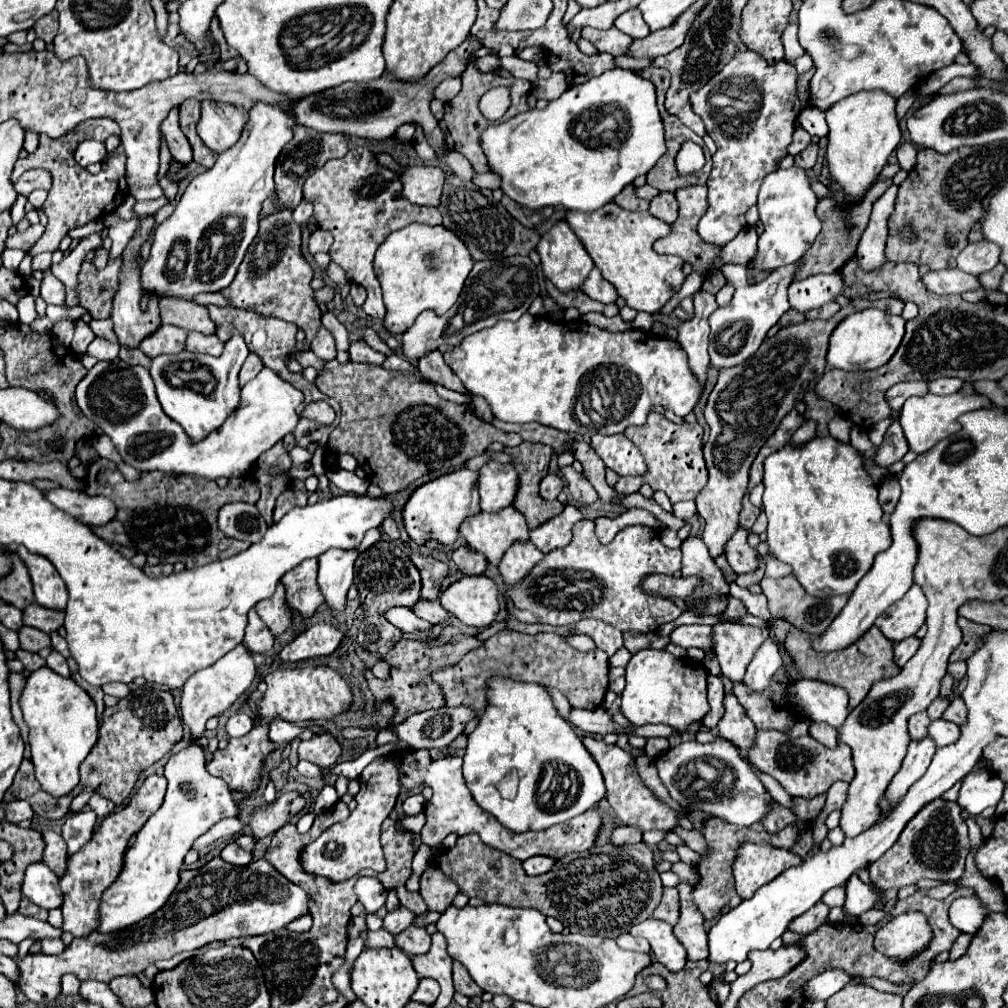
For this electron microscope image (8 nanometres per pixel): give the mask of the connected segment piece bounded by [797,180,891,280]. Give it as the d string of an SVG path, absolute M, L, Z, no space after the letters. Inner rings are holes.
M881 180L877 184L873 184L869 188L869 192L863 198L863 204L853 206L853 208L843 208L839 206L833 198L823 198L817 204L817 216L823 222L823 228L819 232L819 236L815 238L813 246L807 250L807 254L801 258L801 266L797 268L797 280L813 276L813 274L829 274L829 272L839 272L841 266L855 256L855 248L857 242L863 234L863 230L867 228L869 216L871 216L871 206L873 202L891 186L891 180Z

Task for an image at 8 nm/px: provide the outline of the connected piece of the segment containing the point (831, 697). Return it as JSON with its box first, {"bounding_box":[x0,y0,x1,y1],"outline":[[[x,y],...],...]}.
{"bounding_box":[789,680,849,728],"outline":[[[797,680],[789,688],[789,696],[795,698],[799,714],[825,722],[839,728],[849,716],[849,694],[841,686],[817,682],[817,680]]]}

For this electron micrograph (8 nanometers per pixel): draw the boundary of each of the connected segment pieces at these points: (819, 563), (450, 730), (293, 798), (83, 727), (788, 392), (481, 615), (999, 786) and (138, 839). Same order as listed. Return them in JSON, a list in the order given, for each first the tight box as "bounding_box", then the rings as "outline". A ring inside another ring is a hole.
[{"bounding_box":[763,436,891,598],"outline":[[[833,436],[813,438],[801,446],[785,444],[765,458],[763,486],[763,510],[769,518],[769,548],[777,560],[793,568],[801,586],[817,598],[851,594],[857,582],[871,570],[875,556],[891,544],[889,526],[883,522],[883,510],[877,502],[877,484],[863,468],[863,458],[851,444],[843,444]]]},{"bounding_box":[393,708,477,748],"outline":[[[439,708],[425,710],[409,716],[399,726],[393,726],[393,734],[407,742],[411,748],[445,748],[455,740],[469,720],[477,714],[469,708]]]},{"bounding_box":[247,792,305,840],"outline":[[[289,792],[289,794],[279,796],[273,804],[265,806],[261,812],[251,814],[247,818],[247,824],[253,828],[253,834],[259,840],[277,832],[303,808],[305,808],[305,800],[297,792]]]},{"bounding_box":[21,666,99,798],"outline":[[[45,666],[31,672],[27,678],[27,686],[21,696],[21,710],[27,726],[31,728],[29,746],[37,782],[55,798],[71,794],[71,790],[79,784],[79,764],[97,742],[99,724],[95,716],[95,702],[73,678],[61,678]]]},{"bounding_box":[695,300,901,560],"outline":[[[851,300],[829,320],[805,320],[801,324],[781,328],[773,338],[765,338],[761,348],[747,362],[733,368],[723,368],[719,372],[719,380],[705,408],[705,420],[711,428],[709,440],[703,446],[709,482],[695,498],[697,514],[705,520],[703,542],[709,548],[713,560],[725,554],[725,544],[739,526],[741,498],[747,492],[749,468],[759,448],[777,430],[785,414],[795,408],[803,384],[819,380],[823,376],[827,364],[823,362],[823,358],[827,356],[827,342],[835,326],[845,316],[865,310],[869,306],[885,310],[889,314],[901,314],[901,300]]]},{"bounding_box":[439,576,501,628],"outline":[[[465,576],[453,582],[439,600],[447,612],[475,628],[491,626],[501,608],[499,588],[487,576]]]},{"bounding_box":[957,770,1005,816],"outline":[[[981,770],[981,772],[971,772],[963,778],[961,790],[957,804],[963,812],[977,816],[989,806],[997,806],[1005,790],[1005,782],[997,780],[997,774]]]},{"bounding_box":[101,742,239,932],"outline":[[[197,742],[169,758],[165,766],[165,778],[169,782],[165,802],[133,838],[133,846],[129,846],[125,854],[121,876],[101,898],[101,932],[127,928],[129,924],[137,924],[137,920],[157,912],[175,890],[183,858],[193,842],[219,820],[239,816],[239,806],[227,784],[221,778],[209,776],[205,770],[203,748],[195,744]]]}]

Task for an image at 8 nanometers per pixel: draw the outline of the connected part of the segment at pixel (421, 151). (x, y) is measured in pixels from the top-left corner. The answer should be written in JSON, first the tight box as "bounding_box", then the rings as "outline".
{"bounding_box":[414,124,436,161],"outline":[[[417,124],[417,129],[415,132],[415,139],[414,139],[414,148],[418,156],[423,161],[432,160],[432,158],[436,157],[434,150],[431,149],[431,146],[426,141],[427,140],[425,138],[422,127],[419,124]]]}

